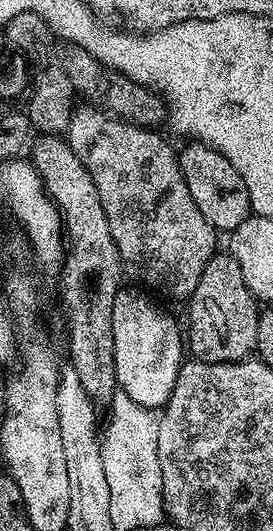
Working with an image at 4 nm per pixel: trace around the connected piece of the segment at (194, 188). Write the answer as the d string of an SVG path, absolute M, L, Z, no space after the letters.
M188 145L184 152L179 152L178 164L184 174L184 184L190 191L194 205L198 205L198 213L206 217L206 221L217 232L231 233L242 221L250 217L250 204L240 174L224 160L217 151L201 149L196 145Z

